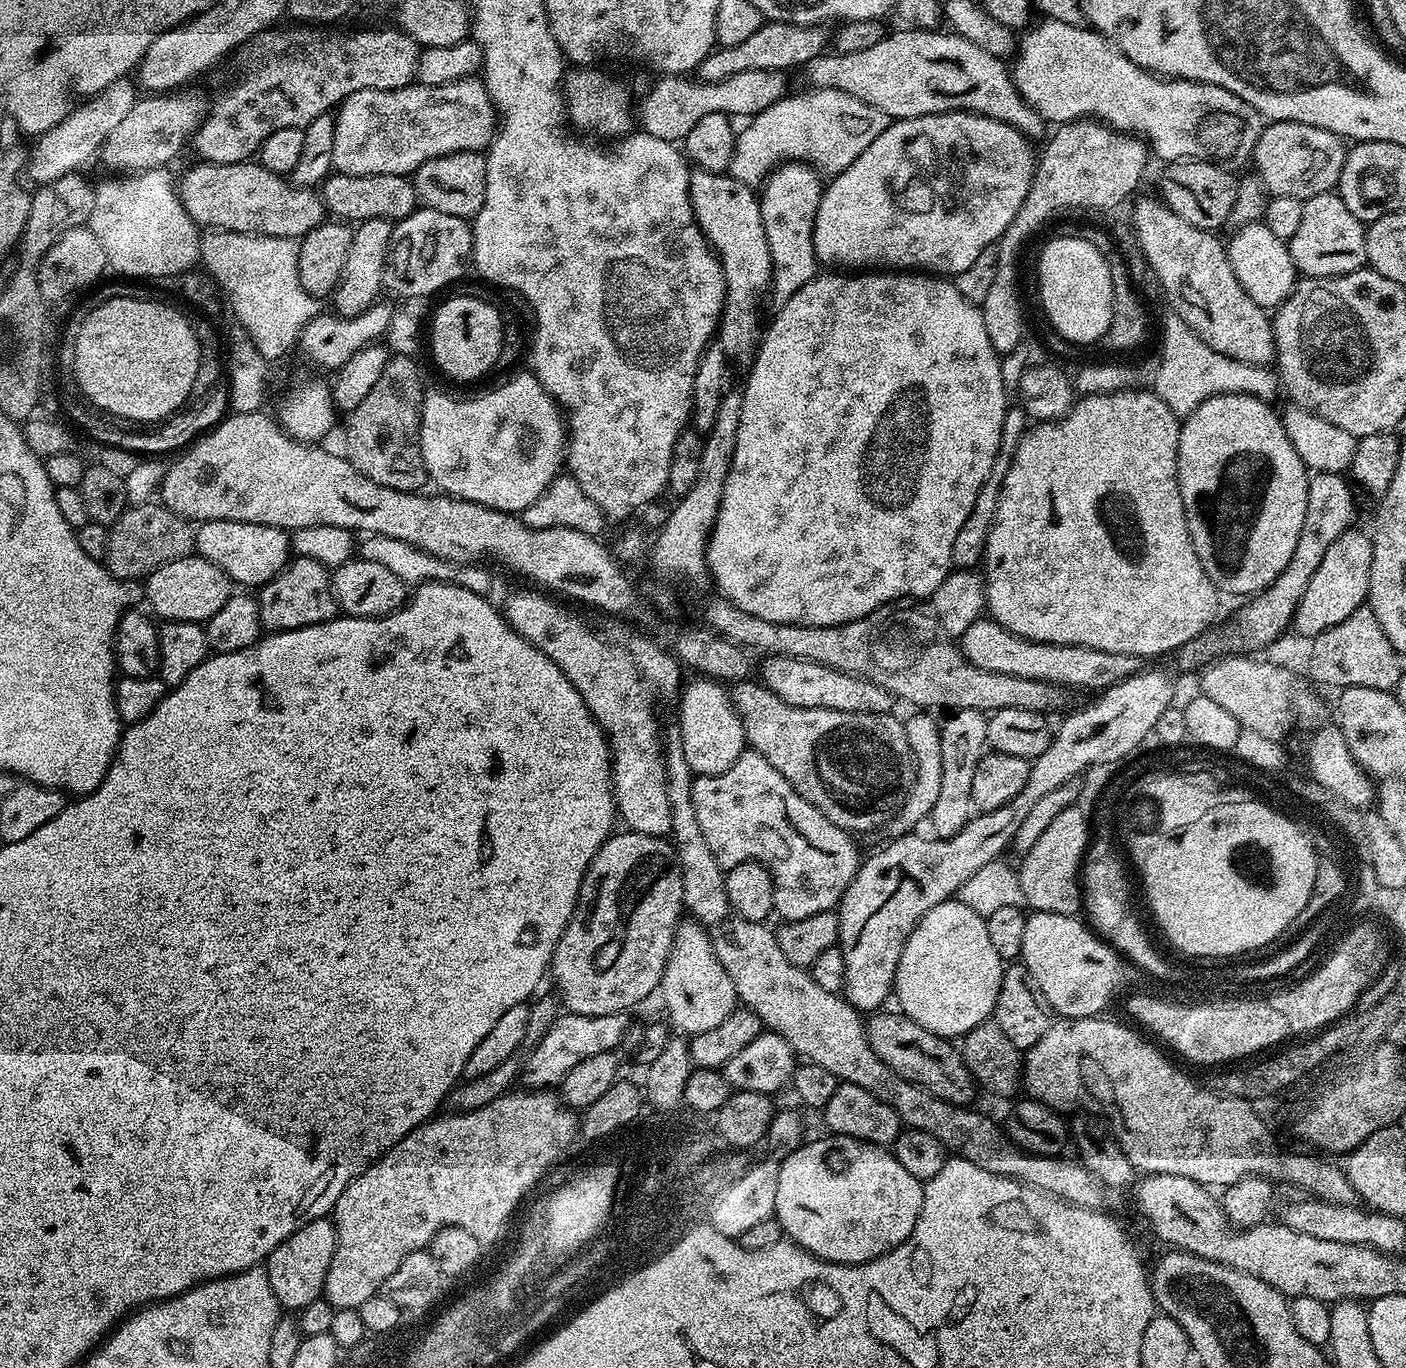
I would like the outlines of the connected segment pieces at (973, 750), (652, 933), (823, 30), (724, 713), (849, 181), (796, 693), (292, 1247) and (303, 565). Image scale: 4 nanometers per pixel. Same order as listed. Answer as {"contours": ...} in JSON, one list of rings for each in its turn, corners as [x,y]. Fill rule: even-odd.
{"contours":[[[[961,708],[953,711],[948,721],[940,724],[940,741],[942,742],[942,791],[938,794],[938,802],[934,802],[934,810],[930,817],[930,825],[937,837],[943,838],[953,836],[955,832],[960,832],[965,826],[974,812],[972,802],[972,783],[974,782],[974,770],[978,766],[978,762],[986,755],[986,726],[988,725],[988,716],[978,710],[970,710],[969,708]]],[[[623,831],[609,836],[589,862],[576,909],[552,955],[550,980],[556,983],[561,1005],[574,1014],[627,1013],[628,1008],[642,1003],[651,992],[655,993],[672,953],[676,927],[686,912],[682,866],[675,847],[663,836]]],[[[770,20],[761,23],[758,30],[754,30],[754,34],[750,34],[750,38],[746,38],[746,42],[738,42],[738,46],[717,47],[708,53],[708,56],[698,69],[698,76],[703,83],[717,84],[720,80],[730,78],[734,74],[738,74],[742,70],[774,70],[775,72],[787,73],[788,68],[803,69],[805,64],[810,63],[814,58],[825,55],[827,46],[830,44],[829,29],[822,24],[791,24],[790,22],[778,22]]],[[[696,678],[687,688],[688,685],[679,697],[682,751],[686,753],[686,762],[696,776],[717,776],[730,770],[730,766],[734,766],[746,751],[740,715],[736,713],[729,689],[723,683],[711,678]]],[[[943,112],[937,116],[892,120],[888,128],[882,130],[882,134],[878,134],[878,138],[874,138],[874,142],[870,142],[870,146],[866,146],[866,150],[862,150],[862,154],[858,154],[858,158],[854,158],[854,162],[850,162],[850,166],[846,166],[846,170],[842,170],[837,176],[831,177],[827,181],[822,194],[822,202],[818,206],[818,214],[814,218],[814,250],[816,251],[817,261],[821,265],[829,264],[832,267],[829,269],[832,270],[923,270],[928,274],[943,274],[945,277],[955,278],[959,272],[966,270],[973,264],[974,258],[978,258],[978,254],[982,254],[982,250],[993,247],[999,241],[1000,235],[1006,230],[1006,226],[1010,226],[1010,222],[1014,222],[1014,214],[1018,214],[1018,208],[1022,206],[1036,173],[1038,156],[1035,151],[1032,153],[1032,144],[1033,141],[1029,137],[1023,136],[1018,130],[1014,130],[1014,126],[1006,126],[1004,122],[998,122],[989,116],[980,116],[976,112]]],[[[768,656],[764,664],[762,683],[782,702],[803,708],[825,708],[843,712],[886,712],[891,713],[894,697],[892,693],[878,686],[873,680],[852,676],[849,672],[839,672],[818,662],[799,660],[789,656]]],[[[325,1218],[306,1222],[306,1226],[294,1230],[290,1238],[283,1240],[269,1254],[266,1271],[270,1278],[270,1290],[274,1290],[274,1298],[280,1303],[281,1309],[299,1310],[323,1297],[326,1270],[330,1270],[335,1245],[336,1225],[331,1219]]],[[[297,555],[272,580],[258,588],[255,597],[260,615],[260,626],[265,633],[289,632],[337,619],[338,605],[332,592],[332,572],[314,558]]]]}

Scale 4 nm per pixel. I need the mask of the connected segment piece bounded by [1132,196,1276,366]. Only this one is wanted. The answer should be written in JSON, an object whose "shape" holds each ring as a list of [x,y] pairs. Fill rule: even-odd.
{"shape":[[[1144,196],[1133,206],[1132,224],[1136,227],[1136,240],[1144,251],[1145,262],[1160,279],[1160,284],[1164,287],[1169,302],[1172,303],[1171,311],[1180,315],[1194,334],[1219,354],[1237,359],[1238,362],[1271,365],[1276,359],[1272,321],[1269,313],[1260,308],[1258,302],[1254,302],[1254,298],[1250,298],[1250,294],[1242,290],[1238,278],[1234,278],[1225,241],[1223,239],[1220,241],[1209,229],[1194,226],[1186,222],[1186,218],[1174,214],[1163,199],[1155,199],[1151,200],[1150,197]]]}

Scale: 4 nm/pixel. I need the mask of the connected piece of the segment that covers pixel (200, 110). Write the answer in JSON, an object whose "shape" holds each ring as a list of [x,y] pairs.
{"shape":[[[176,90],[171,94],[152,94],[144,100],[137,99],[134,110],[110,134],[102,153],[102,161],[112,174],[135,174],[155,168],[168,168],[171,160],[180,156],[184,147],[189,147],[195,133],[199,132],[210,112],[209,101],[195,96],[192,90]]]}

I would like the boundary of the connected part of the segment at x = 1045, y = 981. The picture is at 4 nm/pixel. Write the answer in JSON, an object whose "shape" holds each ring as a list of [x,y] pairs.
{"shape":[[[1035,912],[1028,916],[1026,935],[1022,938],[1020,960],[1034,974],[1046,1002],[1050,1002],[1057,1017],[1077,1020],[1087,1016],[1100,1016],[1103,1008],[1112,1000],[1112,991],[1120,984],[1121,957],[1097,936],[1083,919],[1066,914]]]}

